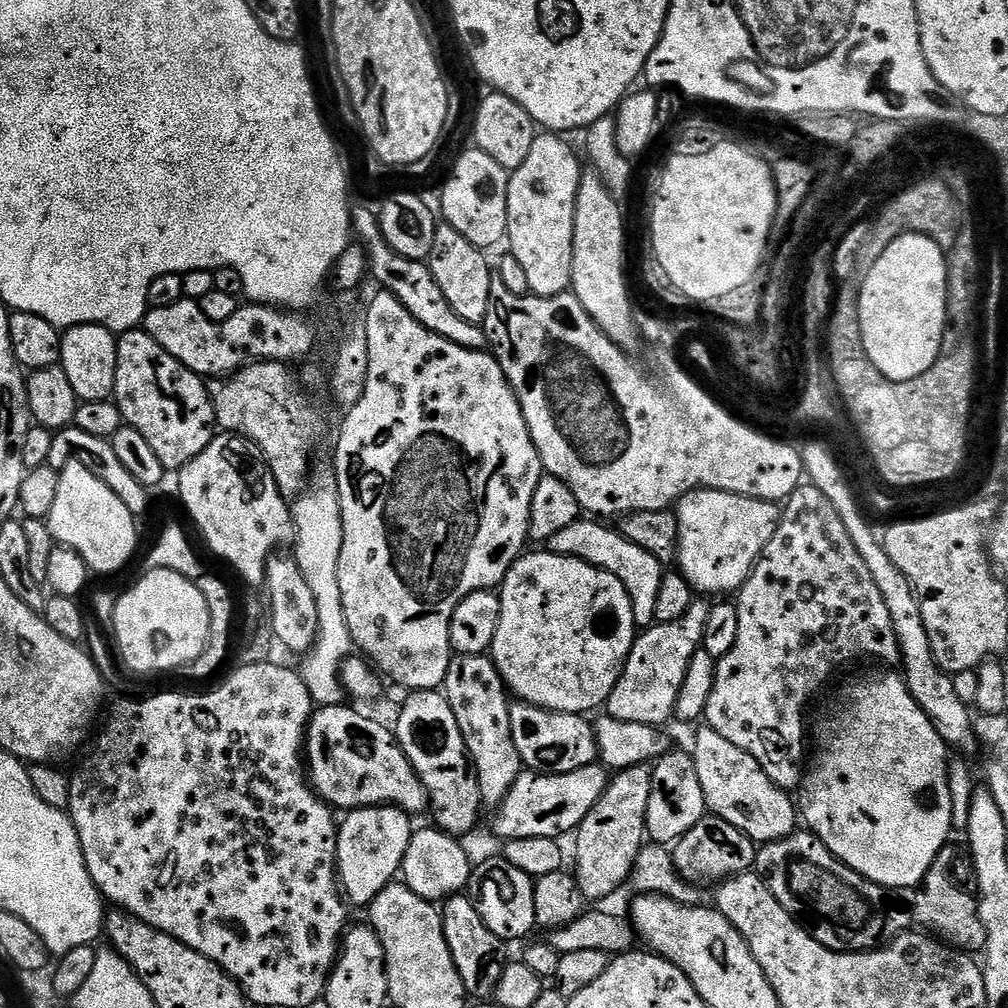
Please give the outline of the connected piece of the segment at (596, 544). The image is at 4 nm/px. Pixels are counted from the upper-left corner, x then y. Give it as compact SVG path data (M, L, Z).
M592 518L575 520L570 526L566 526L566 530L558 530L558 534L554 534L546 542L547 551L559 556L573 556L579 560L585 560L587 564L593 564L596 568L614 574L614 578L618 578L618 582L622 582L622 586L626 586L630 594L637 629L650 628L654 623L654 606L658 603L658 586L662 582L665 569L660 560L646 554L642 546L634 546L634 542L621 536L615 527L607 528L604 524L607 523L597 522Z

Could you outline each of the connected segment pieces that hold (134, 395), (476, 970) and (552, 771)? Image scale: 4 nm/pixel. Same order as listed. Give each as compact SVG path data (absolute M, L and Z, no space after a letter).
M143 330L125 332L116 341L118 362L116 363L116 377L112 396L114 403L120 408L123 423L127 427L138 430L146 442L150 442L150 450L158 454L158 462L166 470L179 470L189 464L206 446L210 446L214 433L217 431L216 411L208 393L207 383L196 373L191 372L178 358L174 358L154 338Z
M457 894L449 897L443 903L440 913L446 944L450 947L451 957L454 958L455 968L462 978L465 993L469 997L491 999L506 963L506 957L502 954L503 941L484 925L478 910L475 910L467 895Z
M515 701L509 708L510 734L514 734L514 747L527 771L557 776L597 763L596 729L591 719L583 715L546 711L524 701Z

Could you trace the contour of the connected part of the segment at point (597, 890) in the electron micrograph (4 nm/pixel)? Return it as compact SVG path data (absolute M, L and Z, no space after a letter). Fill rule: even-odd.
M620 772L613 775L609 779L608 788L602 794L602 798L598 798L594 810L590 810L590 814L586 814L586 818L574 833L574 839L576 839L576 868L574 867L574 875L585 901L604 900L607 896L614 895L624 883L627 885L633 875L633 868L639 852L646 844L644 815L646 814L646 806L650 802L650 782L652 777L648 774L644 774L644 776L636 775L640 774Z

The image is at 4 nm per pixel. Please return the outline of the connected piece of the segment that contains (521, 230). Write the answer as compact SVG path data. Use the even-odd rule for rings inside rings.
M540 134L537 135L536 141L530 146L530 154L526 157L526 162L522 162L522 166L518 166L516 171L508 177L508 234L506 244L510 249L513 258L522 266L525 271L525 282L527 291L534 296L547 296L554 298L560 292L569 291L572 282L572 235L574 234L574 206L576 205L576 195L578 194L578 186L582 175L582 167L580 168L580 160L572 153L572 148L567 144L567 139L561 138L556 134Z

